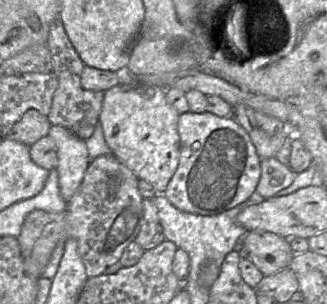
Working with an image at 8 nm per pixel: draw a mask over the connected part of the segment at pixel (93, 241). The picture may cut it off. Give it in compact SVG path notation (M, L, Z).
M113 154L101 155L91 160L80 186L67 202L64 211L50 213L37 209L26 215L20 235L16 238L20 246L25 273L34 279L40 278L58 241L74 238L78 242L78 251L88 278L104 274L105 268L119 261L125 248L134 241L140 231L144 198L139 192L138 181L133 172Z

